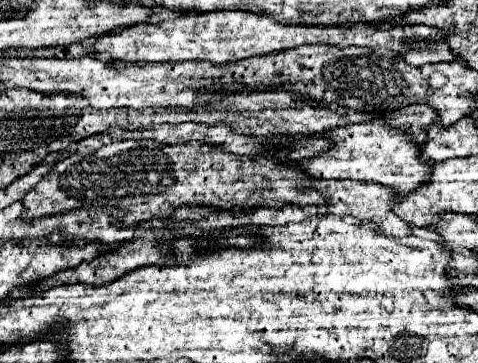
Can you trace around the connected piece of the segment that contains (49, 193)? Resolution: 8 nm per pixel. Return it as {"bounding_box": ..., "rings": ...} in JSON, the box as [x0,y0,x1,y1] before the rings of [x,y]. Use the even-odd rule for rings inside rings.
{"bounding_box":[21,140,321,226],"rings":[[[121,140],[113,142],[109,146],[99,148],[93,154],[73,154],[71,158],[65,158],[57,162],[47,176],[41,178],[41,182],[25,194],[21,200],[25,210],[21,214],[23,220],[33,220],[41,216],[51,214],[65,214],[71,210],[123,210],[125,216],[121,220],[121,226],[135,226],[143,220],[151,220],[155,216],[167,218],[173,208],[193,202],[193,204],[207,204],[207,206],[221,206],[221,210],[229,210],[233,206],[241,208],[259,208],[259,206],[283,206],[283,204],[321,204],[321,192],[317,188],[301,190],[299,184],[311,182],[309,176],[299,172],[297,168],[285,168],[273,158],[265,156],[235,156],[231,152],[225,152],[221,146],[201,144],[201,142],[183,142],[177,146],[161,144],[155,140]]]}

